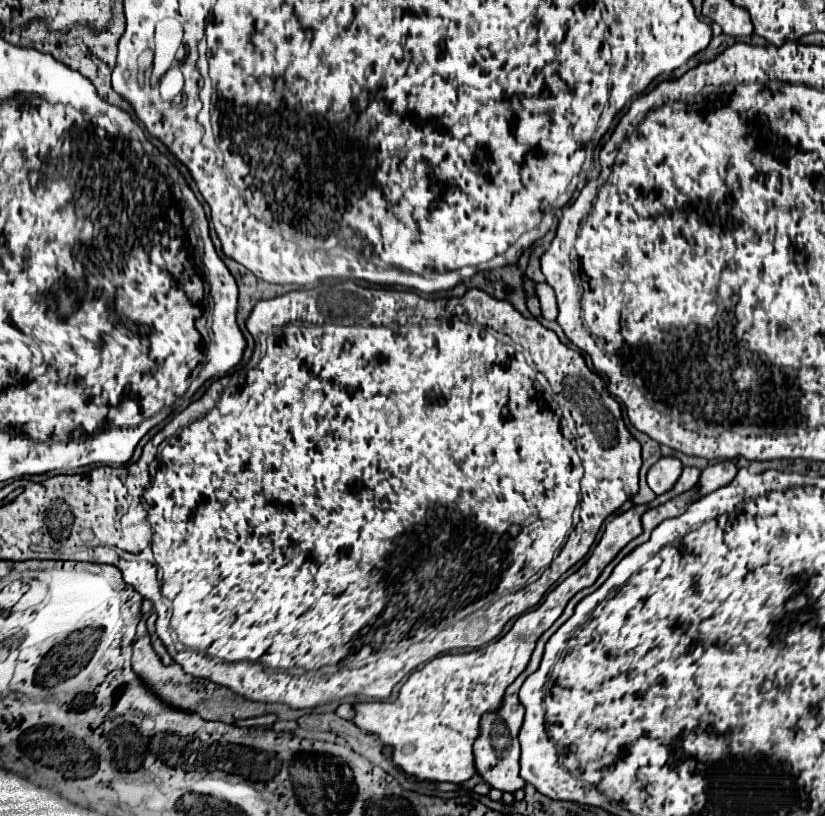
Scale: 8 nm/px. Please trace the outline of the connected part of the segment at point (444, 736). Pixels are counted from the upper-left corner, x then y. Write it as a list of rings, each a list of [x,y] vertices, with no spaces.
[[[684,467],[680,479],[676,481],[676,485],[666,491],[664,495],[658,495],[654,501],[650,501],[648,505],[636,505],[632,509],[628,509],[626,513],[616,513],[612,517],[612,521],[606,523],[606,531],[600,539],[600,543],[594,547],[594,551],[590,553],[590,557],[586,559],[586,563],[574,571],[572,575],[568,575],[560,585],[556,585],[544,599],[544,603],[540,607],[536,607],[536,611],[528,611],[524,615],[520,615],[516,619],[516,623],[512,625],[512,629],[500,637],[498,641],[490,641],[488,645],[484,645],[484,649],[474,649],[474,651],[466,651],[466,653],[446,653],[440,657],[434,657],[432,661],[428,661],[424,667],[416,669],[408,681],[402,685],[400,695],[394,703],[354,703],[358,715],[354,717],[354,723],[362,729],[362,731],[370,731],[376,733],[380,737],[380,741],[384,745],[392,745],[394,747],[394,763],[400,765],[406,773],[416,775],[420,781],[450,781],[450,783],[462,783],[466,779],[470,779],[474,775],[474,755],[472,755],[472,743],[478,735],[478,723],[484,711],[498,711],[500,707],[500,697],[504,695],[504,689],[508,687],[508,683],[512,683],[528,665],[528,659],[534,651],[534,645],[538,641],[538,637],[544,633],[544,629],[548,629],[564,611],[566,603],[584,587],[590,587],[598,575],[602,573],[602,569],[616,557],[616,553],[630,543],[634,537],[638,537],[642,533],[642,525],[640,525],[640,515],[648,509],[648,507],[656,507],[668,499],[672,499],[676,493],[684,493],[688,489],[692,489],[698,483],[700,471],[696,467]]]

